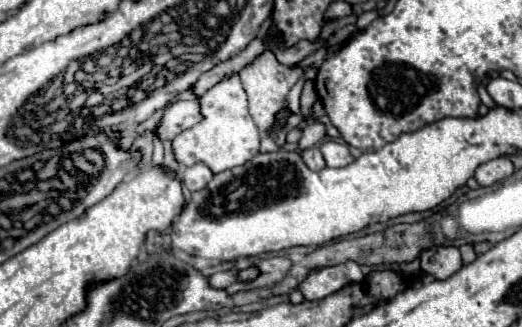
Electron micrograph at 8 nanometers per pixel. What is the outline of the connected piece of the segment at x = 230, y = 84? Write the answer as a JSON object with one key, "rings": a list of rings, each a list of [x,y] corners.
{"rings":[[[239,74],[219,82],[205,96],[201,96],[201,112],[203,112],[205,120],[189,130],[183,130],[173,140],[173,152],[179,162],[185,162],[185,166],[203,162],[211,168],[213,174],[219,174],[223,170],[243,166],[255,154],[259,154],[261,136],[259,136],[259,130],[257,130],[253,118],[249,116],[247,94],[241,86]]]}

